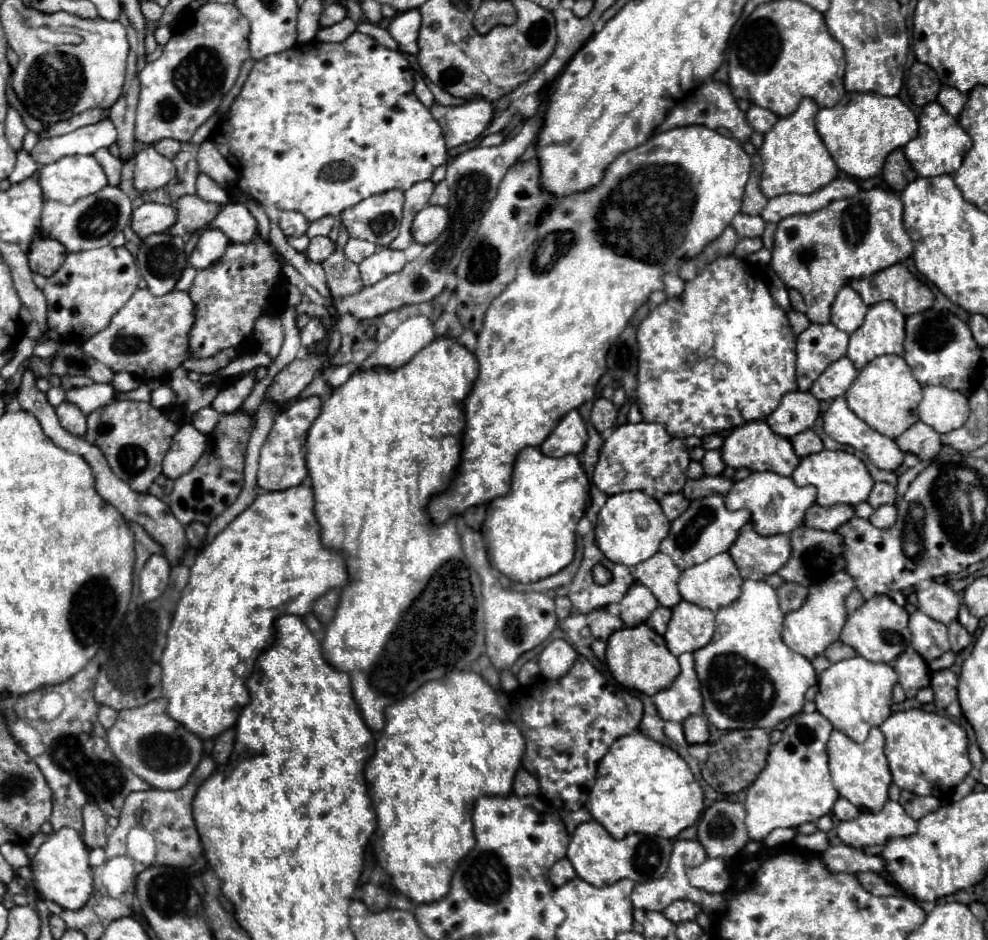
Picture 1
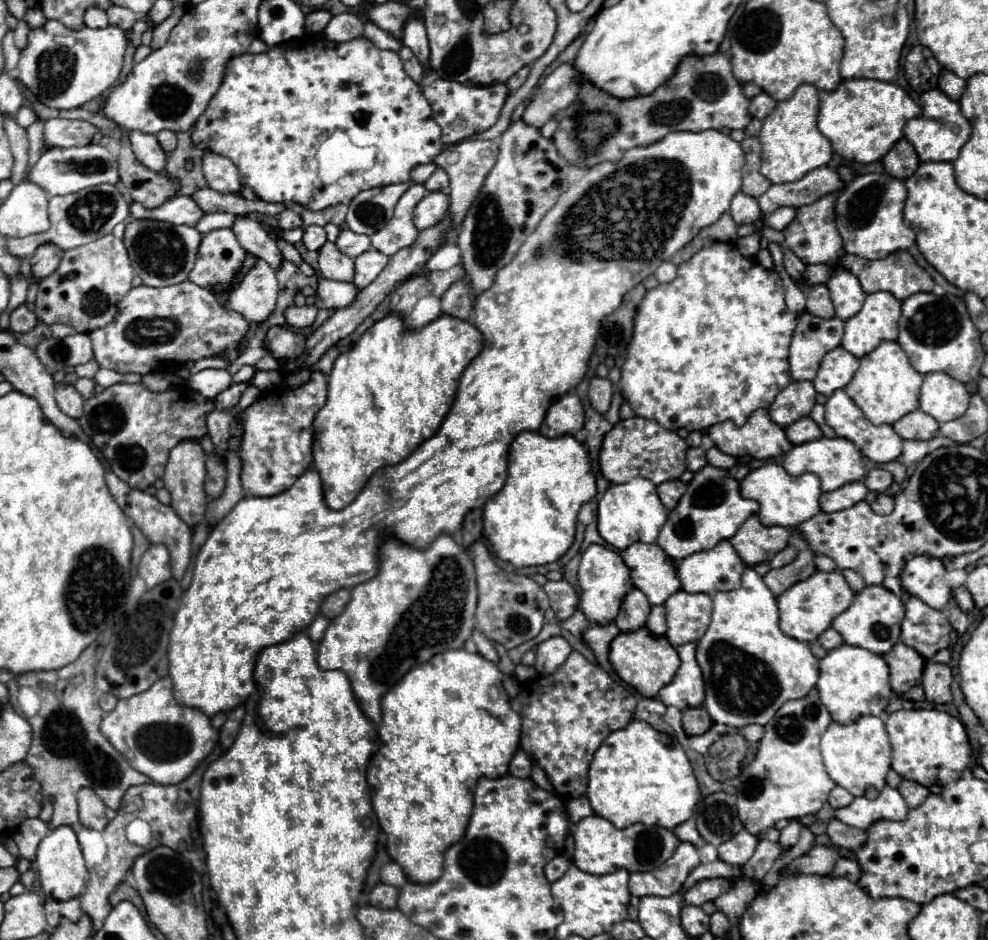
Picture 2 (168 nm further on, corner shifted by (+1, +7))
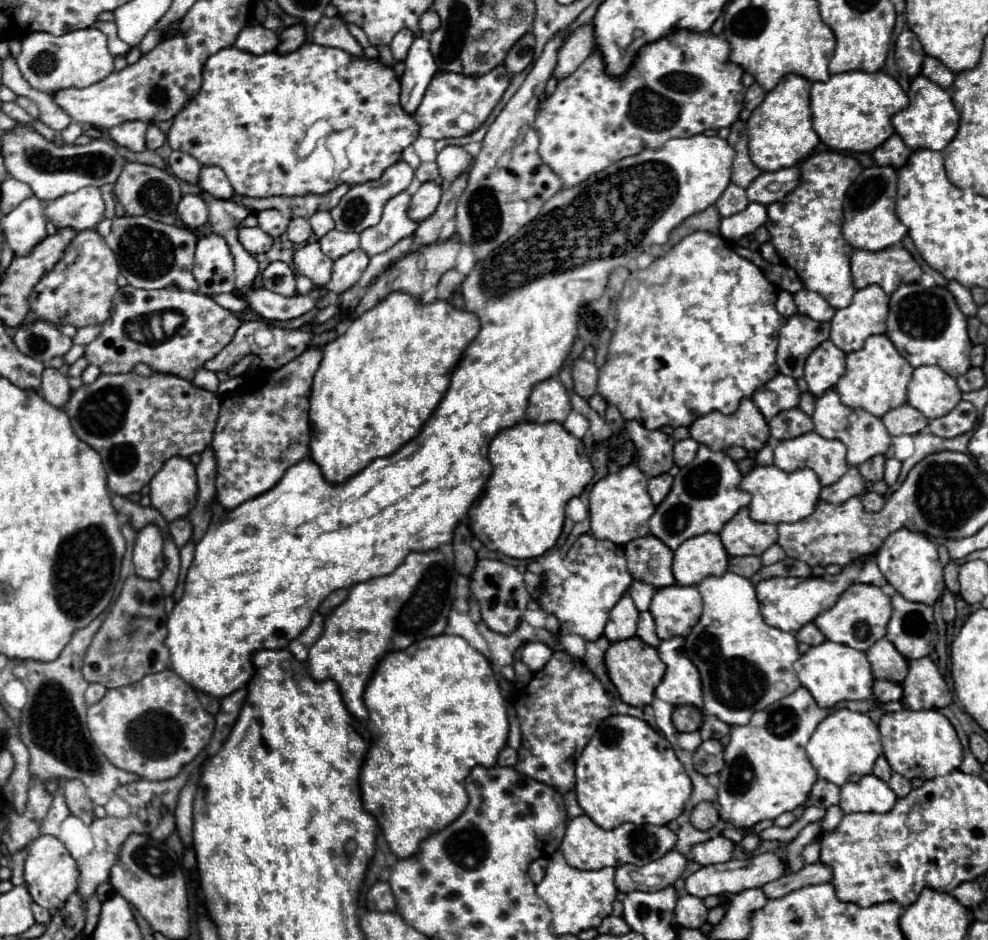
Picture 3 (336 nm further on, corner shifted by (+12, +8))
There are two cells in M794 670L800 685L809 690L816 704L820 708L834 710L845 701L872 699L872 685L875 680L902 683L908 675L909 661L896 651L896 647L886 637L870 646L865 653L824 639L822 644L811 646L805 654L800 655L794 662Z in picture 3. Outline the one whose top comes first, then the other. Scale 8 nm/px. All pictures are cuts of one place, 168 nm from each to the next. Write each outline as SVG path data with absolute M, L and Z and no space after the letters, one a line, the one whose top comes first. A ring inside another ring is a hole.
M886 637L870 646L865 654L875 680L888 680L900 684L908 675L908 659L900 655Z
M824 639L822 644L811 646L805 654L800 655L794 662L794 670L800 685L809 690L820 708L834 710L845 701L869 700L873 697L875 679L866 654L850 646Z

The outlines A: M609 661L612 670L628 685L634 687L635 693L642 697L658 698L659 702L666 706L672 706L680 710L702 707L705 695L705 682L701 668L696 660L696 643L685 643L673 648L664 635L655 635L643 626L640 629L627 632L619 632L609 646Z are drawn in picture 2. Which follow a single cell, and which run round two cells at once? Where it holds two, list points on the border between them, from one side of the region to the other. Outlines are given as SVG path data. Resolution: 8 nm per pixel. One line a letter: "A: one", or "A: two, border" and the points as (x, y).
A: two, border (676, 648), (680, 664), (670, 681), (658, 691), (658, 697)

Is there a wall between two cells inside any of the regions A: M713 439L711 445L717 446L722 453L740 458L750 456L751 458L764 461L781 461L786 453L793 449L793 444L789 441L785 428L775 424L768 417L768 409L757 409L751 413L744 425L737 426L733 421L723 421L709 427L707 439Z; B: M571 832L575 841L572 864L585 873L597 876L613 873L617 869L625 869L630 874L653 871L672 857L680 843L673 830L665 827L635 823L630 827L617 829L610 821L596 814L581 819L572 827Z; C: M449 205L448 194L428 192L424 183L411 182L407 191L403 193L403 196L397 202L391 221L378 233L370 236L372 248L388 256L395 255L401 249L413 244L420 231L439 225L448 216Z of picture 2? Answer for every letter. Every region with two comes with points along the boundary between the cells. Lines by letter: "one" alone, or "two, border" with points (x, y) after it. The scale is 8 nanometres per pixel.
A: one
B: one
C: two, border (427, 191), (416, 203), (412, 211), (412, 222), (419, 231)

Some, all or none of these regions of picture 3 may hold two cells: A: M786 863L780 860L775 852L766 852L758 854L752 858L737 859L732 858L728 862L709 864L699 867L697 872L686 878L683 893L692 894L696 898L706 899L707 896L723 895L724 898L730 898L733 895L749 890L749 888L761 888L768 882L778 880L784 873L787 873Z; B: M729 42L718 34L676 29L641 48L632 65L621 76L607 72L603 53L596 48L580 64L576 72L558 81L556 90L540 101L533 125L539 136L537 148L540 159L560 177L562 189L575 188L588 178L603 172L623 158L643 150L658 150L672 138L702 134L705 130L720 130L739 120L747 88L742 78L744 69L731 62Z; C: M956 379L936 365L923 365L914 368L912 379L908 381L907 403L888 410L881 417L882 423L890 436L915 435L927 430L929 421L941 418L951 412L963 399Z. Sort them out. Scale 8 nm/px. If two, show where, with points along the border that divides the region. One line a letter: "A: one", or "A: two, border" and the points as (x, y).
A: one
B: one
C: two, border (907, 403), (910, 403), (929, 420)

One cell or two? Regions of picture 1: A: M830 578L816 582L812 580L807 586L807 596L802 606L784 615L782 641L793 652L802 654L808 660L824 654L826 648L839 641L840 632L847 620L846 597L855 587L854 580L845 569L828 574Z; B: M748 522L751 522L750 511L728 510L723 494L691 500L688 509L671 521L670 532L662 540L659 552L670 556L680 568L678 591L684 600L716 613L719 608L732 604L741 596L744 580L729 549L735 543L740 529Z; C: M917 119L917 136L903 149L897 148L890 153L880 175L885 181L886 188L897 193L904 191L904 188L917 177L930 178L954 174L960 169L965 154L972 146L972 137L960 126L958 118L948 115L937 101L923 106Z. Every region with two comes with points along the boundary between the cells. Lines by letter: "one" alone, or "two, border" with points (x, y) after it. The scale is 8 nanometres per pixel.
A: one
B: two, border (728, 553), (725, 551), (717, 553), (681, 571)
C: two, border (903, 149), (903, 154), (918, 176)

